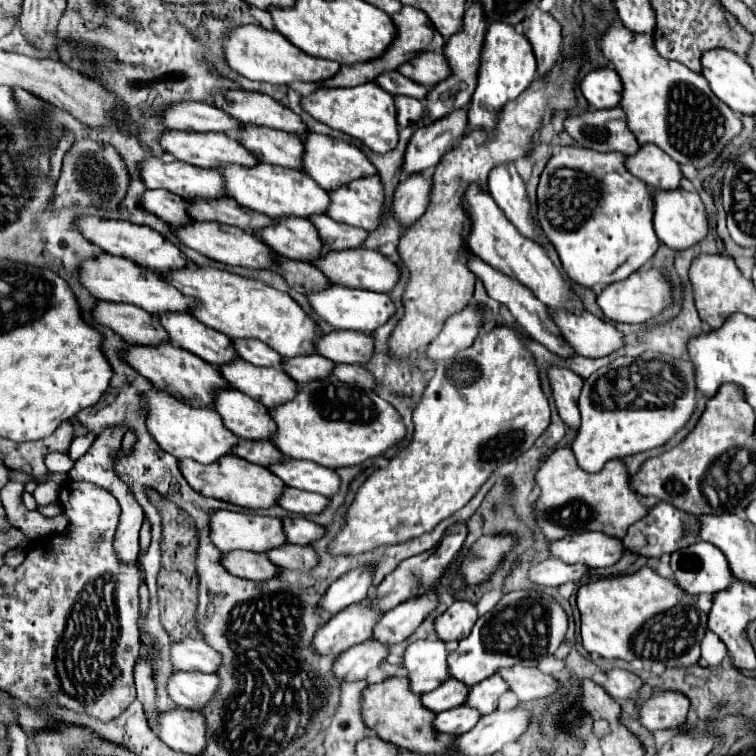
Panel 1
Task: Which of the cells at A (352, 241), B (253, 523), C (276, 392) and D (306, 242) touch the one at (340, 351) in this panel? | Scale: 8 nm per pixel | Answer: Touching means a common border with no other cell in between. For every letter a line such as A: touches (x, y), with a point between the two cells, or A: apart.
A: apart
B: apart
C: apart
D: apart

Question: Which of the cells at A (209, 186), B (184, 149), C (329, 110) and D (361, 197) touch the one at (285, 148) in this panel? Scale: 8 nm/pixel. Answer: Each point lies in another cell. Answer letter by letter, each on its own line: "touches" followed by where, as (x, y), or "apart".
A: apart
B: touches (247, 149)
C: apart
D: apart

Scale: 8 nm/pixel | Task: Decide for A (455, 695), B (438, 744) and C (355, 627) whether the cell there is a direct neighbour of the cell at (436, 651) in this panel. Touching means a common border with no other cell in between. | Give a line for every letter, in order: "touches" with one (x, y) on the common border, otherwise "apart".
A: touches (437, 686)
B: touches (411, 688)
C: apart

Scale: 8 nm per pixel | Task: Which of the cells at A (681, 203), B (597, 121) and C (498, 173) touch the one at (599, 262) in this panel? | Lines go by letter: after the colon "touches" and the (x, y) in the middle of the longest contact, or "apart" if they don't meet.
A: touches (652, 218)
B: touches (599, 150)
C: touches (539, 227)

